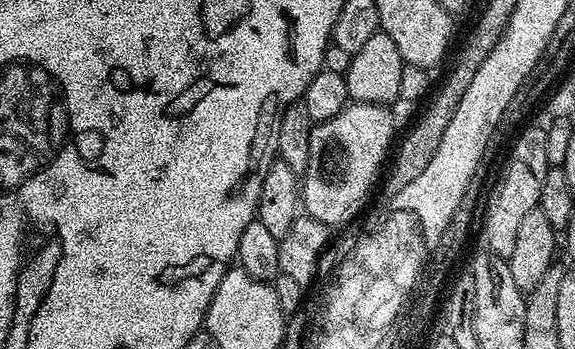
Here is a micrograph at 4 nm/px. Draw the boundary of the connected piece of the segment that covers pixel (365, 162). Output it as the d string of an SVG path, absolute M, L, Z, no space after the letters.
M351 101L336 116L332 116L332 120L324 120L315 125L308 144L308 164L300 178L301 209L305 213L311 214L326 226L342 228L350 224L358 213L361 215L367 209L366 201L370 198L370 189L373 188L374 181L377 183L380 178L378 169L381 168L382 161L384 166L392 150L390 141L394 138L394 118L386 110L389 109L382 104Z

